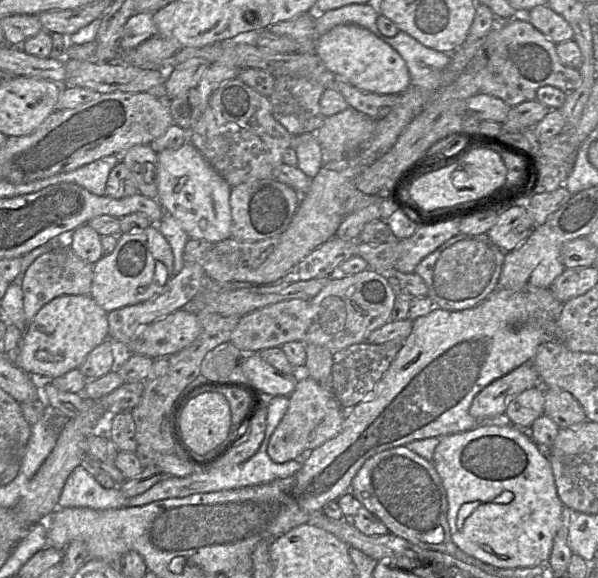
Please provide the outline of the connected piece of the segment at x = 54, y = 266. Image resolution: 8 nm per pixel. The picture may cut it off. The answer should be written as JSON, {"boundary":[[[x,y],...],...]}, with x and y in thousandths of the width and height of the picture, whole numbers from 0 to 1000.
{"boundary":[[[105,424],[65,443],[45,465],[35,495],[45,562],[54,557],[64,538],[90,516],[105,510],[151,510],[156,458],[132,446],[115,424]]]}

